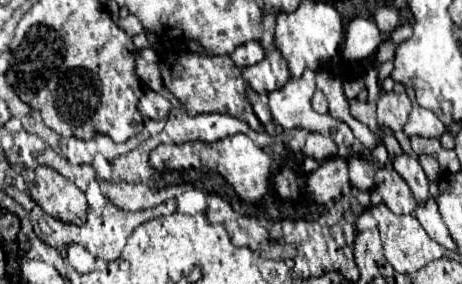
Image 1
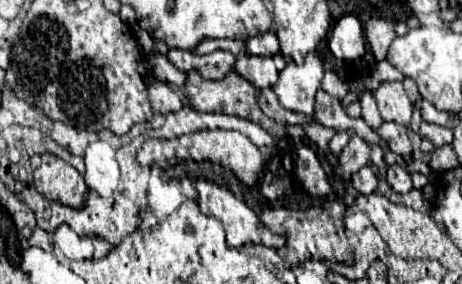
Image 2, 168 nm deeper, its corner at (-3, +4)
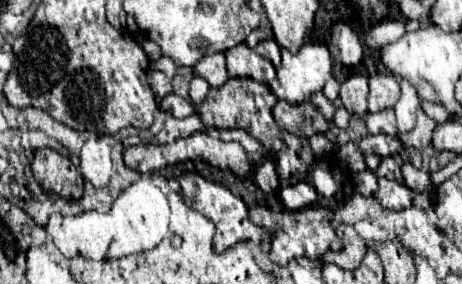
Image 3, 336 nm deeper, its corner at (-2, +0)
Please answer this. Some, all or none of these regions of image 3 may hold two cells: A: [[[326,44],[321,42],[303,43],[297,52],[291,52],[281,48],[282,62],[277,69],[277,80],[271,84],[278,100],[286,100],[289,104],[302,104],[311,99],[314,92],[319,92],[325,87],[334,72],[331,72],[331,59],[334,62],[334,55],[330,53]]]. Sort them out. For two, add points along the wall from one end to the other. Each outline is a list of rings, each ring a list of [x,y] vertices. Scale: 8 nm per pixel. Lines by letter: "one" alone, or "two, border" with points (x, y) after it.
A: one

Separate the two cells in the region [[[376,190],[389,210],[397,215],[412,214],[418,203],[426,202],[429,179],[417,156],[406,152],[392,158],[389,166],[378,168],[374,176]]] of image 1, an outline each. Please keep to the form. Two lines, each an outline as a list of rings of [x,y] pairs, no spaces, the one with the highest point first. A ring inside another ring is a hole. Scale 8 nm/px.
[[[401,151],[401,154],[392,158],[390,165],[407,182],[416,202],[426,202],[431,197],[429,194],[430,180],[427,179],[417,156],[413,157]]]
[[[391,165],[378,168],[374,176],[376,190],[389,210],[397,215],[412,214],[418,206],[411,188]]]

